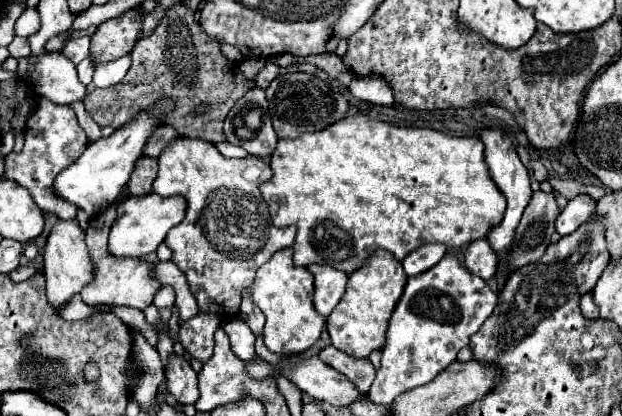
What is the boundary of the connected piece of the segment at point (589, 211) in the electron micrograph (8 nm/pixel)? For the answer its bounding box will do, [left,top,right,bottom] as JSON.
[555,194,597,236]

